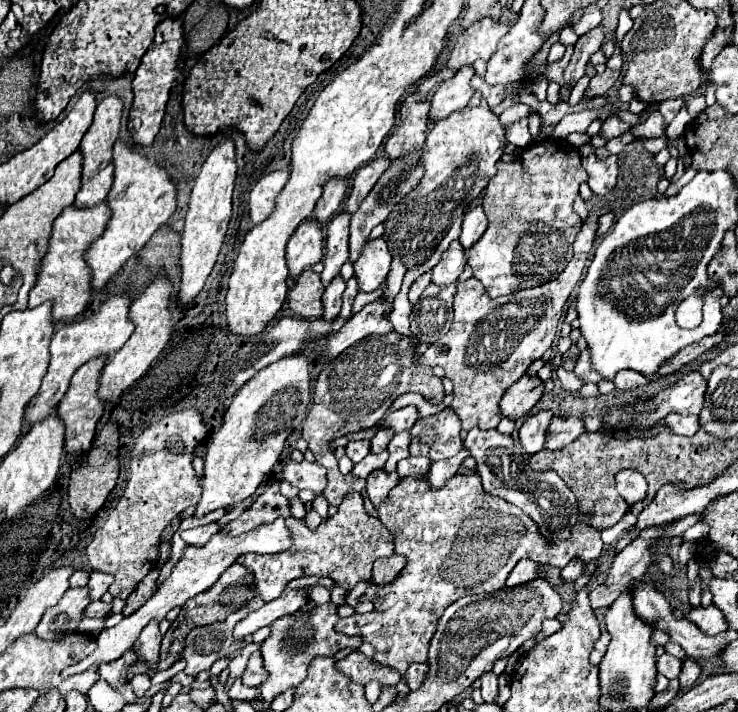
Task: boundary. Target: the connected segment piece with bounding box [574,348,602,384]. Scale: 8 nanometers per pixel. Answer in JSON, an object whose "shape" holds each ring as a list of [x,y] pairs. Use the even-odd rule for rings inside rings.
{"shape":[[[590,348],[582,350],[582,354],[580,354],[578,362],[576,362],[574,372],[576,372],[576,376],[578,376],[582,382],[592,382],[592,384],[598,384],[598,382],[600,382],[602,376],[596,374],[596,370],[594,370],[592,364],[590,364]]]}

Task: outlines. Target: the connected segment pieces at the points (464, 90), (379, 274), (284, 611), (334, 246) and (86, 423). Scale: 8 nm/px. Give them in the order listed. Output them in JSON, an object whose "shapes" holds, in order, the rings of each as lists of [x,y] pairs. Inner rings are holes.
{"shapes":[[[[462,66],[454,78],[444,80],[440,88],[432,96],[432,108],[430,108],[430,120],[438,122],[446,116],[450,116],[456,110],[462,110],[468,106],[474,95],[470,81],[474,76],[472,66]]],[[[384,236],[364,244],[358,260],[354,262],[360,292],[372,292],[386,280],[390,270],[390,260],[392,254],[388,252]]],[[[288,588],[280,598],[264,604],[260,610],[248,614],[248,618],[238,622],[234,628],[236,638],[244,638],[262,626],[270,626],[274,620],[278,620],[282,616],[298,612],[308,602],[308,596],[310,596],[310,588],[302,588],[302,590]]],[[[340,212],[328,222],[326,232],[326,248],[324,248],[324,272],[322,284],[328,286],[334,276],[340,274],[342,264],[348,260],[348,226],[350,226],[350,212]]],[[[108,356],[92,358],[82,368],[78,368],[76,374],[72,376],[66,396],[58,404],[58,414],[66,424],[66,450],[72,450],[74,454],[84,454],[92,446],[96,424],[104,412],[104,400],[98,396],[98,386],[100,386],[100,372],[102,372],[106,360],[108,360]]]]}

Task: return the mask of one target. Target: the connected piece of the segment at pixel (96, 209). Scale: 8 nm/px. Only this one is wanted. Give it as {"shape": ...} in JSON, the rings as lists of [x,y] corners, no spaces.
{"shape":[[[104,200],[104,202],[100,202],[96,206],[88,206],[88,208],[70,206],[56,218],[52,238],[50,238],[50,248],[40,266],[38,282],[30,290],[28,308],[36,308],[38,304],[52,300],[54,302],[52,314],[60,322],[68,322],[84,312],[84,308],[88,306],[90,296],[92,296],[92,270],[84,260],[84,252],[90,248],[90,244],[94,240],[98,240],[104,234],[110,214],[112,214],[112,210],[108,206],[108,200]]]}

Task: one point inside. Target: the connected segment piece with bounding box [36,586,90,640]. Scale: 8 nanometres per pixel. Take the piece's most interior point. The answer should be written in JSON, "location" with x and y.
{"location":[64,617]}

